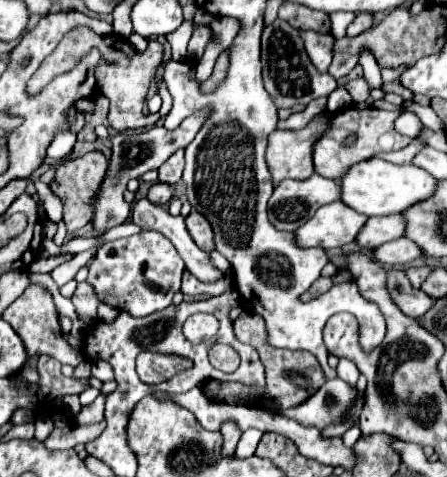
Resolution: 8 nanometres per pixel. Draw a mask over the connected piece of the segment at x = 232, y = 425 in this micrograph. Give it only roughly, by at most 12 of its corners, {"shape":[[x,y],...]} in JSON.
{"shape":[[235,421],[221,423],[223,453],[233,455],[239,437]]}

